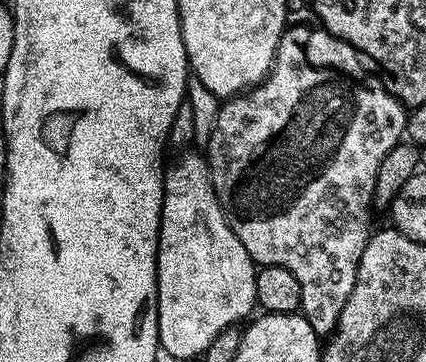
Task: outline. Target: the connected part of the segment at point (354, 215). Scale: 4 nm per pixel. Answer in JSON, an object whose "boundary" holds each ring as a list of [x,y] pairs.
{"boundary":[[[297,24],[286,27],[281,35],[281,41],[277,47],[277,57],[273,59],[273,66],[268,76],[256,88],[226,99],[221,104],[221,109],[215,122],[215,130],[208,141],[207,159],[209,172],[213,175],[213,189],[217,191],[217,200],[221,203],[221,209],[225,211],[227,222],[231,230],[243,242],[247,254],[251,254],[254,264],[258,266],[283,266],[299,278],[301,287],[300,315],[315,330],[319,338],[328,338],[337,331],[337,323],[343,314],[343,306],[347,306],[347,298],[351,298],[351,290],[355,286],[355,278],[359,270],[359,262],[363,258],[363,250],[367,246],[373,224],[373,212],[375,205],[375,174],[379,174],[379,162],[383,162],[387,150],[391,146],[402,143],[407,132],[407,108],[400,100],[396,100],[386,89],[380,75],[373,76],[369,84],[361,73],[359,65],[353,61],[354,49],[343,43],[338,36],[333,36],[327,29],[314,26],[308,28],[305,24]]]}

